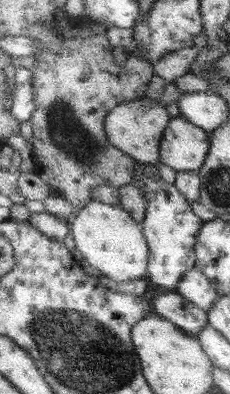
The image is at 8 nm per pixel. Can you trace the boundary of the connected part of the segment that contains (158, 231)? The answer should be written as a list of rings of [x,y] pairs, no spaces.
[[[137,162],[133,182],[138,183],[146,193],[147,217],[142,225],[150,249],[149,280],[163,287],[167,292],[176,292],[176,286],[180,284],[180,280],[184,278],[186,272],[196,266],[195,248],[205,222],[192,212],[187,196],[180,192],[175,183],[169,184],[160,176],[150,178],[146,171],[148,171],[148,165]]]

